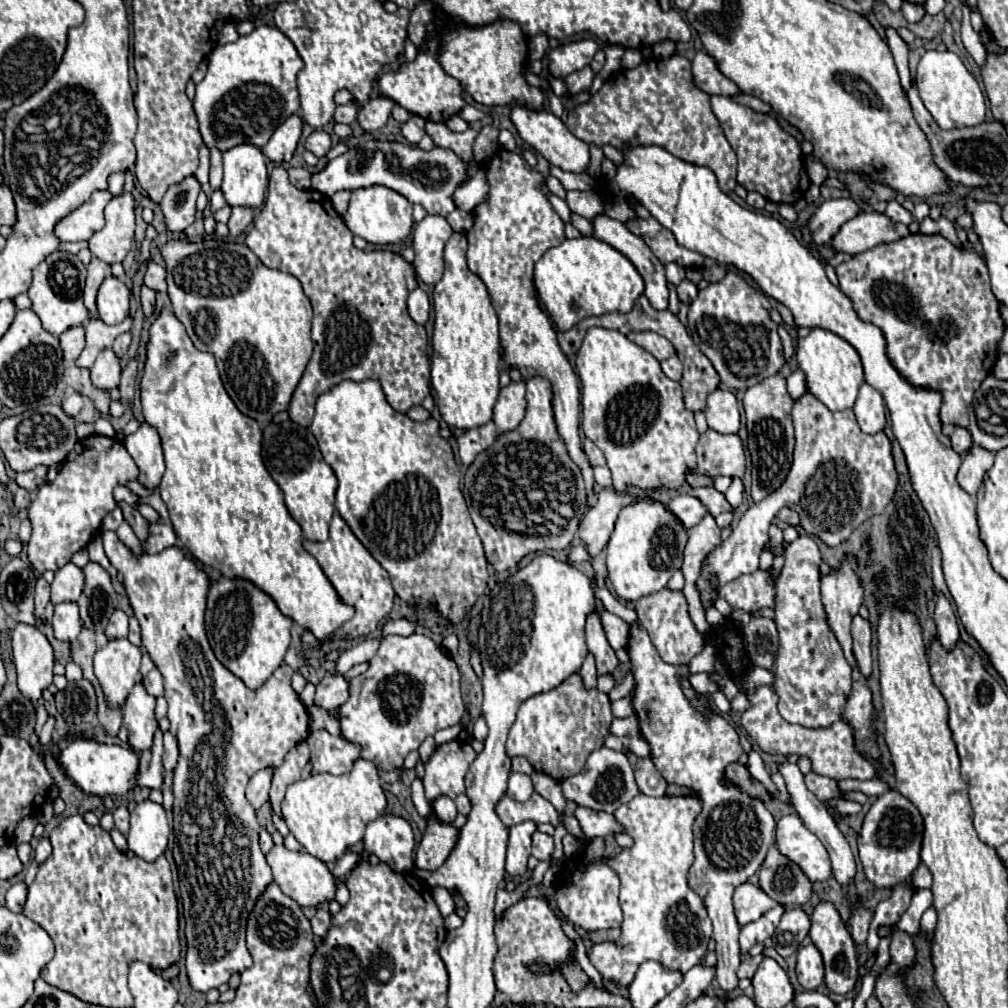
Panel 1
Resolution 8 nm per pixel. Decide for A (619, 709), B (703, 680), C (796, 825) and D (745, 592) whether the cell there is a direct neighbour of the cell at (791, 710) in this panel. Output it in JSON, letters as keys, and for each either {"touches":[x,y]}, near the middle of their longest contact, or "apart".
{"A":"apart","B":"apart","C":"apart","D":{"touches":[775,591]}}

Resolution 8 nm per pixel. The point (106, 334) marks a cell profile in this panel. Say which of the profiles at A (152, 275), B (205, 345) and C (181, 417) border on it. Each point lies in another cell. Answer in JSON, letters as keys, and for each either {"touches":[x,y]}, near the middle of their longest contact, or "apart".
{"A":"apart","B":"apart","C":"apart"}

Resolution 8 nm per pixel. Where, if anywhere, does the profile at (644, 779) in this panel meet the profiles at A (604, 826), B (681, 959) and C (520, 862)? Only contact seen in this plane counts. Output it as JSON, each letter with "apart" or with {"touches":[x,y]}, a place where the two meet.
{"A":"apart","B":{"touches":[652,795]},"C":"apart"}

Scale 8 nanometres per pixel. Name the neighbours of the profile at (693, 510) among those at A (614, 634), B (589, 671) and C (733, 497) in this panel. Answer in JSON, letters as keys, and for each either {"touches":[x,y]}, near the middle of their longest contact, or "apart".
{"A":"apart","B":"apart","C":"apart"}

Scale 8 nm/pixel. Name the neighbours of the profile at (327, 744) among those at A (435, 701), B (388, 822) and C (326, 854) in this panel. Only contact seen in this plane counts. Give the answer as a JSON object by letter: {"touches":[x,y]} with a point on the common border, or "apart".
{"A":{"touches":[355,744]},"B":"apart","C":{"touches":[337,774]}}

